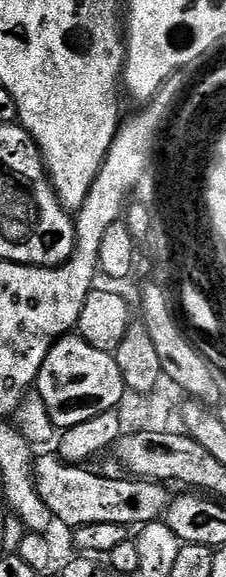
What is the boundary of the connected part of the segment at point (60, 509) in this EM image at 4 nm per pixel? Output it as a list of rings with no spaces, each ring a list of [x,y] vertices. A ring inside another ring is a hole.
[[[56,454],[38,455],[33,465],[38,494],[52,515],[58,521],[61,519],[69,530],[91,526],[95,522],[115,522],[126,526],[155,524],[168,513],[171,503],[168,483],[140,478],[116,480],[113,476],[100,476],[91,469],[89,466],[66,464]]]

